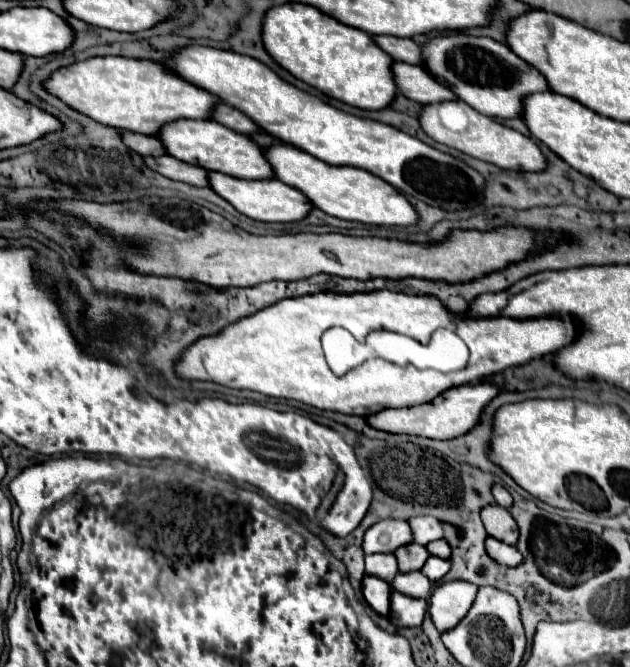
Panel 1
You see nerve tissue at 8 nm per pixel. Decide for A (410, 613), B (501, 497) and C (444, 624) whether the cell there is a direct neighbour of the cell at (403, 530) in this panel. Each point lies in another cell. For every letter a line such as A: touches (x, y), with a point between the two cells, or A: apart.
A: apart
B: apart
C: apart

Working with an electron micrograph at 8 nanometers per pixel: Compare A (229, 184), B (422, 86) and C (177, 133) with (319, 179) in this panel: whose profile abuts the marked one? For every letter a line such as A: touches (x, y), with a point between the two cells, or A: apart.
A: touches (297, 189)
B: apart
C: touches (270, 162)

